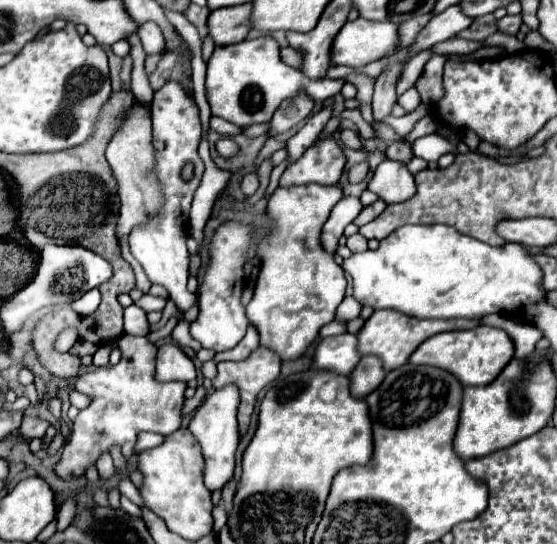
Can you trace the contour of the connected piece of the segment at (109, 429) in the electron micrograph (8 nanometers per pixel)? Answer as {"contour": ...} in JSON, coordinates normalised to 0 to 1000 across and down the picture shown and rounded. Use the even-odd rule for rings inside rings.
{"contour":[[[221,614],[214,621],[217,665],[192,676],[160,680],[135,699],[135,717],[160,728],[163,743],[142,757],[131,776],[127,801],[113,820],[110,849],[102,853],[102,871],[124,879],[127,871],[149,875],[160,849],[171,849],[181,831],[192,831],[196,820],[214,816],[221,838],[235,842],[242,805],[253,790],[307,798],[325,787],[329,776],[329,743],[332,743],[332,702],[285,702],[278,695],[278,658],[282,636],[264,618]]]}

